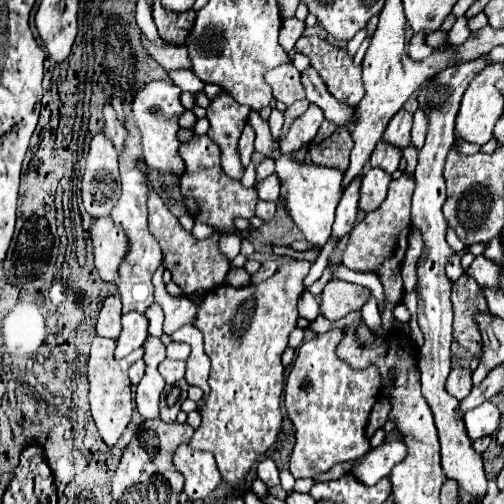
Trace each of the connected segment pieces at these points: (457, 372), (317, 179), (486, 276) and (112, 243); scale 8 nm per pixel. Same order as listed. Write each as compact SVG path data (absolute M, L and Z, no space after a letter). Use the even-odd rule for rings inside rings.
M454 367L446 379L446 391L456 399L464 399L468 397L470 389L472 389L472 371Z
M280 155L276 159L276 177L280 181L280 199L284 201L288 217L294 221L294 225L304 233L304 237L310 243L324 245L328 241L328 235L332 231L334 211L342 195L342 173L336 169L320 167L308 161L294 161L292 155Z
M478 255L472 265L468 269L464 269L464 273L470 277L474 277L478 283L482 283L484 287L500 287L498 283L498 265L492 263L490 259Z
M108 215L92 221L90 239L100 279L106 283L118 283L118 267L124 261L124 255L128 255L128 237Z

